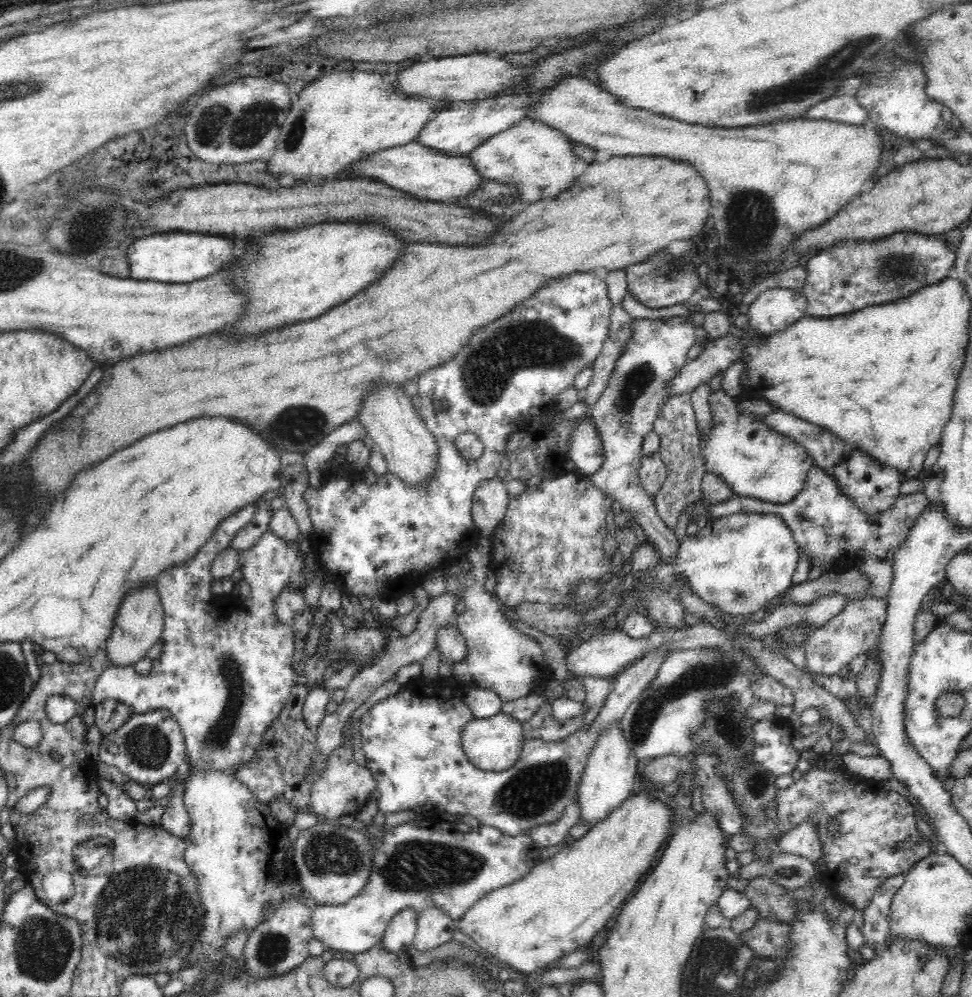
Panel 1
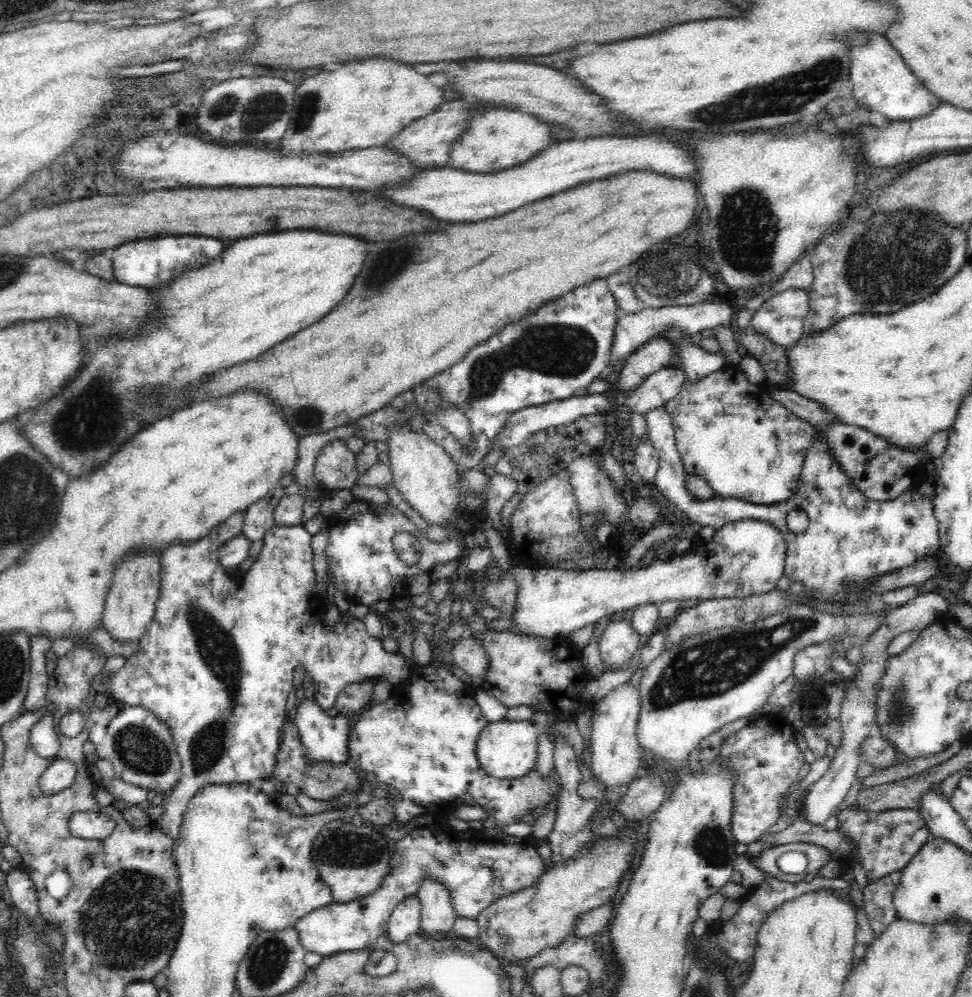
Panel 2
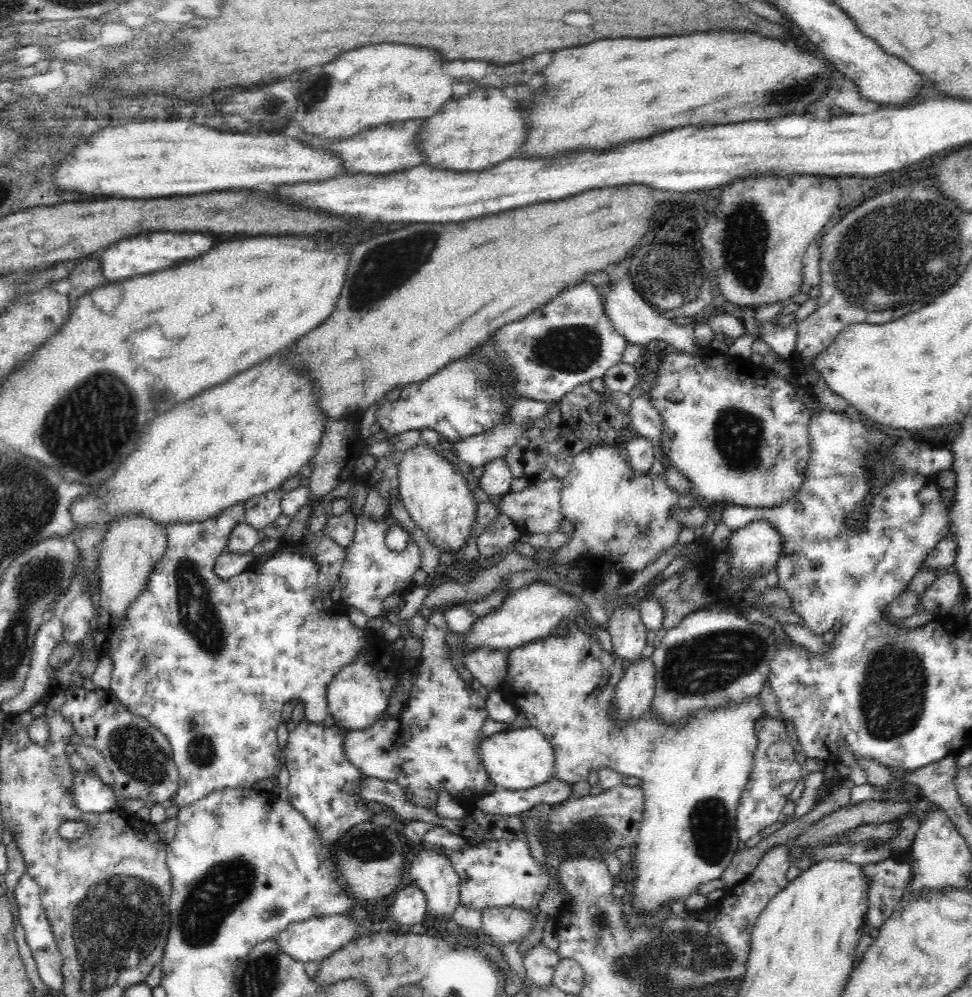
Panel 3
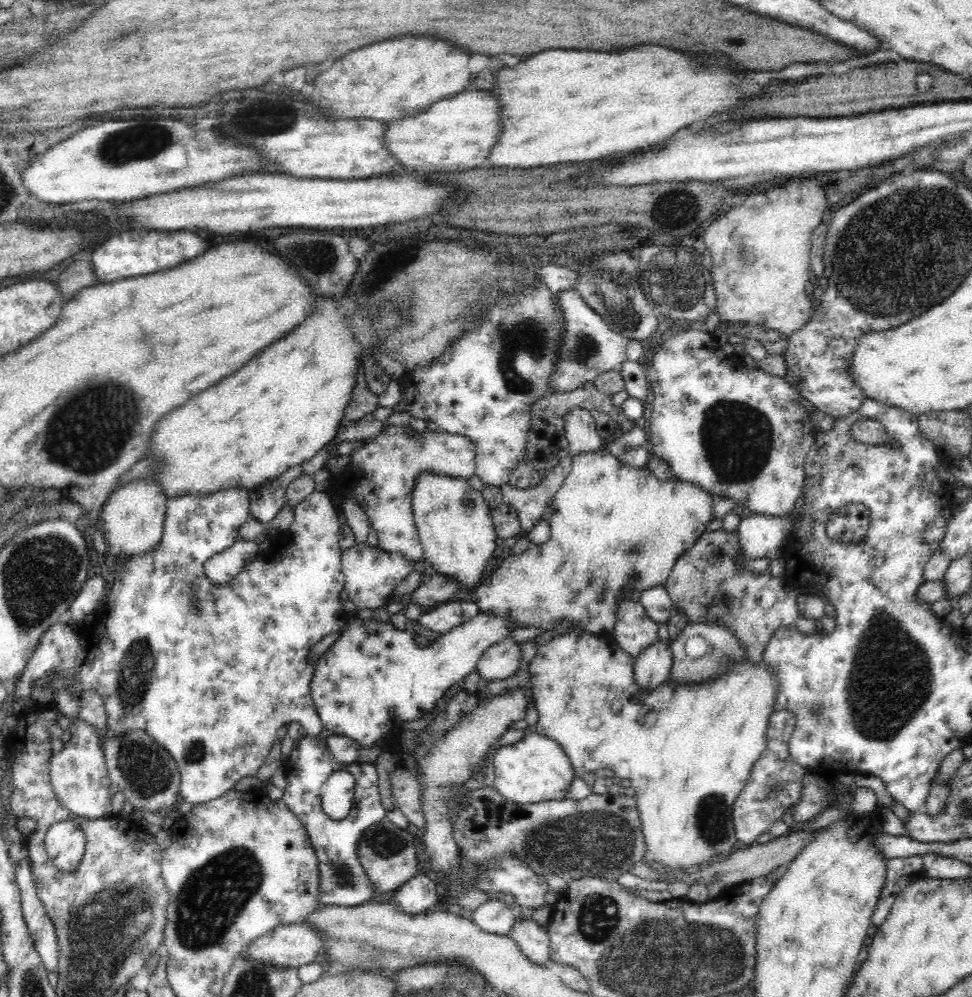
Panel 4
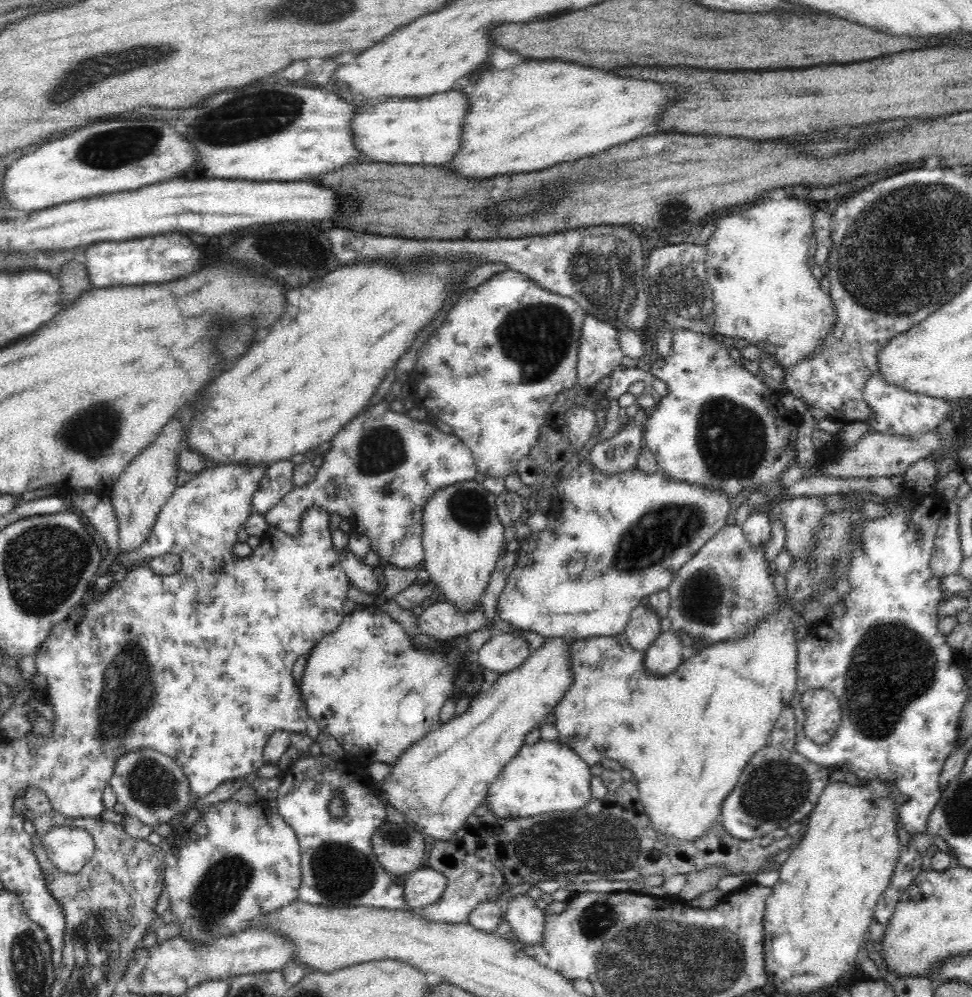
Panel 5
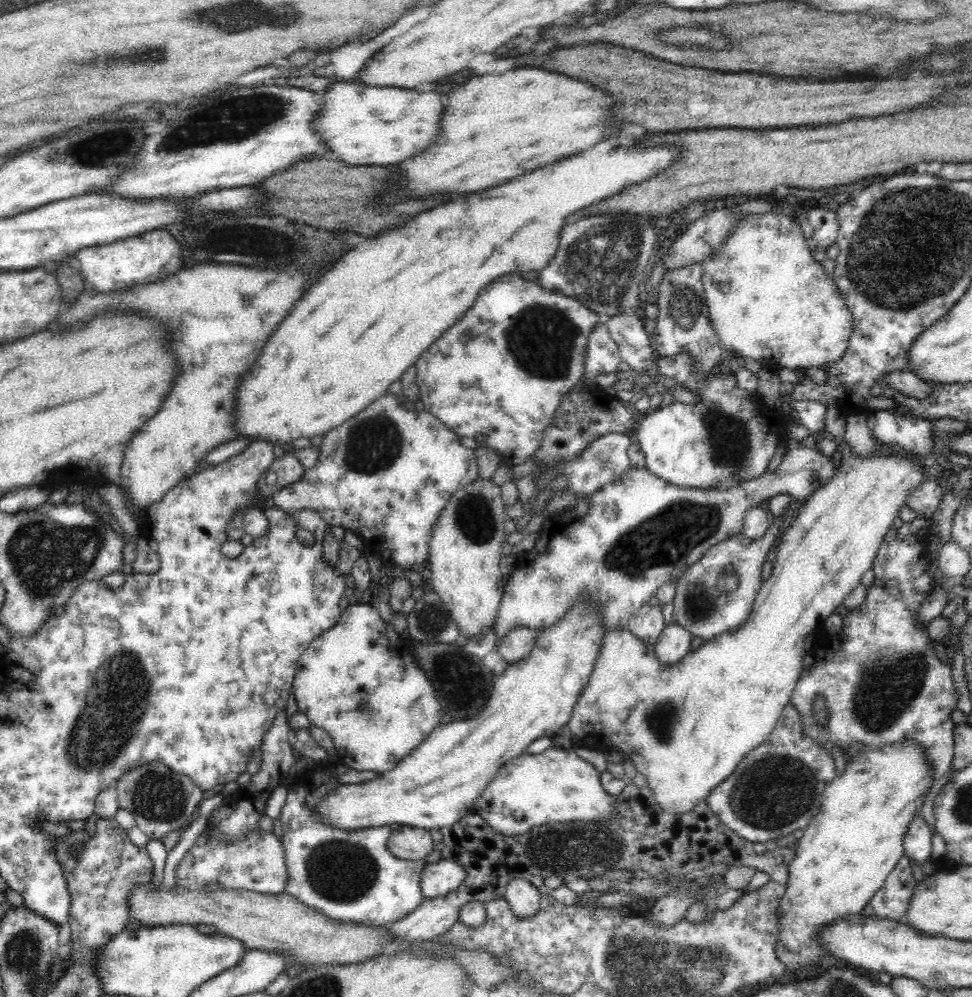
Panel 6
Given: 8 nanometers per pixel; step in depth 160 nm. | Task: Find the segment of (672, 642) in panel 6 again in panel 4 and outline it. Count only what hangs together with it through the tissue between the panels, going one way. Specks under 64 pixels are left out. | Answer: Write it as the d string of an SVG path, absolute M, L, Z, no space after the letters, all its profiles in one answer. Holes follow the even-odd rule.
M657 641L634 658L632 678L634 683L649 693L668 680L672 666L672 654L669 646Z

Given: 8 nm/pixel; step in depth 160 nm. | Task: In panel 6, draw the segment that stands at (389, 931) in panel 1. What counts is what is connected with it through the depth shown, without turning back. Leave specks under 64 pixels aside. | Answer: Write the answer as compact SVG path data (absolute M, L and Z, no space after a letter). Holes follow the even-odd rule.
M440 859L427 864L420 872L420 893L422 898L436 898L455 891L466 876L466 871L454 861Z

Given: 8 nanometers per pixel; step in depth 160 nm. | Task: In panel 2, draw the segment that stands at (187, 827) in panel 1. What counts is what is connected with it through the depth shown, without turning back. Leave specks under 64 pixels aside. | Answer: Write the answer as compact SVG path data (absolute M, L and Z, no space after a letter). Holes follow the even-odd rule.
M245 512L232 514L226 522L218 524L214 530L210 530L210 534L198 542L190 542L190 544L174 545L168 550L164 550L160 555L161 567L161 593L156 605L156 614L154 620L150 623L148 630L143 634L144 638L137 642L140 645L140 652L131 655L126 659L126 664L112 672L110 676L100 674L93 680L92 688L96 693L104 693L111 702L122 703L130 706L141 706L146 710L151 710L164 724L168 725L171 735L173 736L178 754L182 761L182 776L181 780L173 787L168 802L163 806L164 812L159 818L154 821L154 824L170 838L177 839L180 834L180 829L183 821L183 814L189 800L198 793L202 788L210 784L227 784L227 783L250 783L258 784L262 778L266 778L268 774L272 774L274 764L276 764L276 754L280 748L280 726L286 714L286 700L288 692L292 685L292 673L298 664L302 664L306 669L306 673L315 684L315 693L313 697L317 703L326 710L332 708L337 701L338 694L344 690L350 683L362 682L368 678L383 679L391 683L394 687L404 684L406 680L410 680L414 673L414 666L407 663L405 657L401 653L388 654L382 648L381 638L376 639L372 636L365 624L360 619L350 620L344 625L342 621L338 621L332 632L327 632L322 629L321 618L326 610L327 602L320 598L316 592L316 574L313 570L311 548L312 536L305 530L304 526L286 527L272 526L267 530L262 538L263 546L260 555L254 560L254 564L245 577L239 577L238 574L229 576L227 570L221 566L218 560L218 552L220 548L240 536L243 531Z

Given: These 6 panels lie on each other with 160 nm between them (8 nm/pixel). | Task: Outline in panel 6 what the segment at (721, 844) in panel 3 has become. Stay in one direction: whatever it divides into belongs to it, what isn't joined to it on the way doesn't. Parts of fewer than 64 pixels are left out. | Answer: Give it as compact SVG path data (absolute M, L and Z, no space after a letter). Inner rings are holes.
M845 453L836 474L824 486L815 490L814 494L803 501L804 506L802 506L798 518L792 522L790 528L786 530L786 534L782 536L782 542L778 546L774 572L758 591L752 612L746 622L735 631L722 633L720 636L716 636L714 640L706 641L701 648L690 652L676 664L662 665L656 657L654 646L639 640L628 628L606 631L601 641L599 654L594 660L594 668L588 676L588 682L586 682L584 690L580 692L576 704L572 706L572 712L570 712L570 718L568 718L567 726L574 742L582 747L599 750L603 753L616 750L622 756L630 758L629 760L634 764L637 772L645 776L648 782L647 788L651 790L654 803L665 813L672 813L672 815L688 814L693 811L698 803L706 802L712 790L716 790L718 786L722 785L722 782L726 782L725 780L734 772L734 769L746 754L758 748L774 730L784 707L790 703L798 679L802 674L804 652L806 652L804 640L816 626L822 625L826 616L834 613L836 606L839 606L844 598L859 585L864 572L872 569L874 556L878 553L885 535L894 526L893 520L898 516L900 507L906 505L906 492L910 488L918 486L920 482L929 479L928 475L926 476L927 471L924 464L922 464L922 460L925 460L925 458L920 459L920 455L880 455L868 459Z

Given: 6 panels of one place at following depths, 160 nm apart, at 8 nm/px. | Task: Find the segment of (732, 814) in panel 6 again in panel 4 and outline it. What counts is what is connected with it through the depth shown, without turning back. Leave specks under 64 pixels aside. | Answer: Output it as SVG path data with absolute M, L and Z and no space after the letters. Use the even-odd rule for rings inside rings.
M786 709L773 711L768 718L766 744L760 758L752 767L750 778L740 791L733 806L733 823L738 842L747 845L755 844L759 834L767 832L772 824L789 812L800 800L802 779L807 769L800 766L789 753L789 740L794 730L794 714Z

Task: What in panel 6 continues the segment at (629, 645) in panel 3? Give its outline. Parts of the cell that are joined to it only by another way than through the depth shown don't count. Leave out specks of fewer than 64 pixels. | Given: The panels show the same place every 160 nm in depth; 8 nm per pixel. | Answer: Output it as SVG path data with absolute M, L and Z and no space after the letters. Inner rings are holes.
M644 603L629 618L627 628L639 640L655 646L660 634L666 628L661 606L649 606L648 603Z

